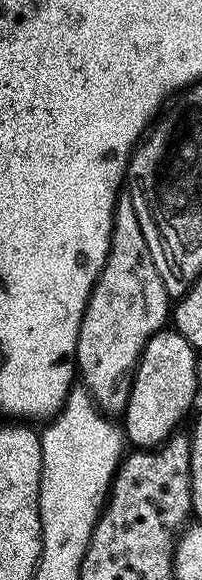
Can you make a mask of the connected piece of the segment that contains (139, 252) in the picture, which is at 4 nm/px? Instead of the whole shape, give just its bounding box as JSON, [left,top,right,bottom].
[73,198,172,414]

